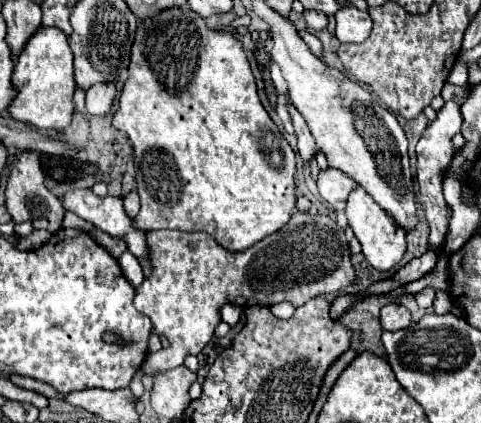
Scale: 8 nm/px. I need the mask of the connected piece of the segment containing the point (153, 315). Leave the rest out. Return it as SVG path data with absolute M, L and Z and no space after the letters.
M295 210L281 230L243 252L223 248L207 232L153 230L147 232L147 238L153 272L151 278L145 278L137 288L135 308L149 316L153 330L171 342L167 350L147 356L143 372L151 376L177 368L187 354L199 354L203 346L211 342L221 322L219 308L227 302L241 308L273 306L283 300L293 306L303 306L315 296L357 284L345 230L323 214Z

